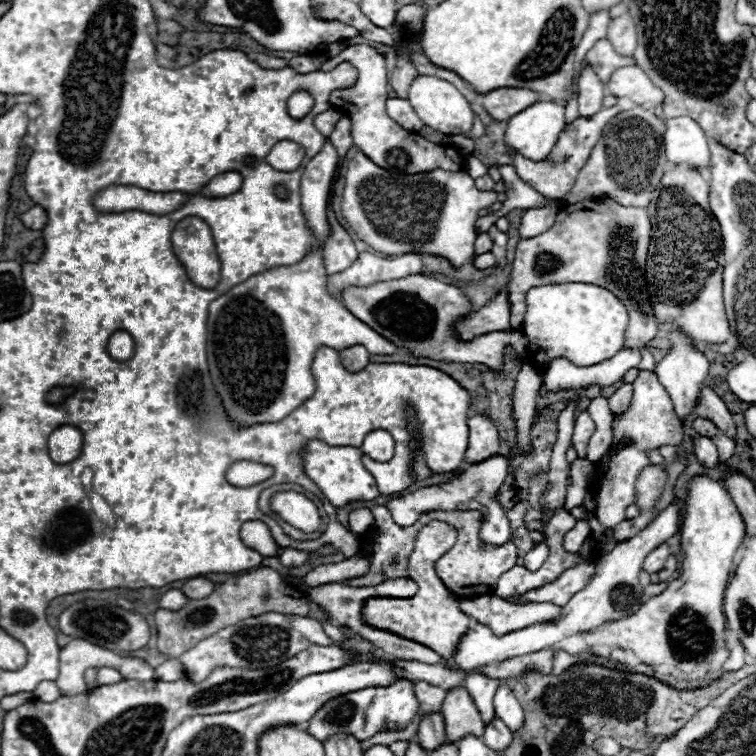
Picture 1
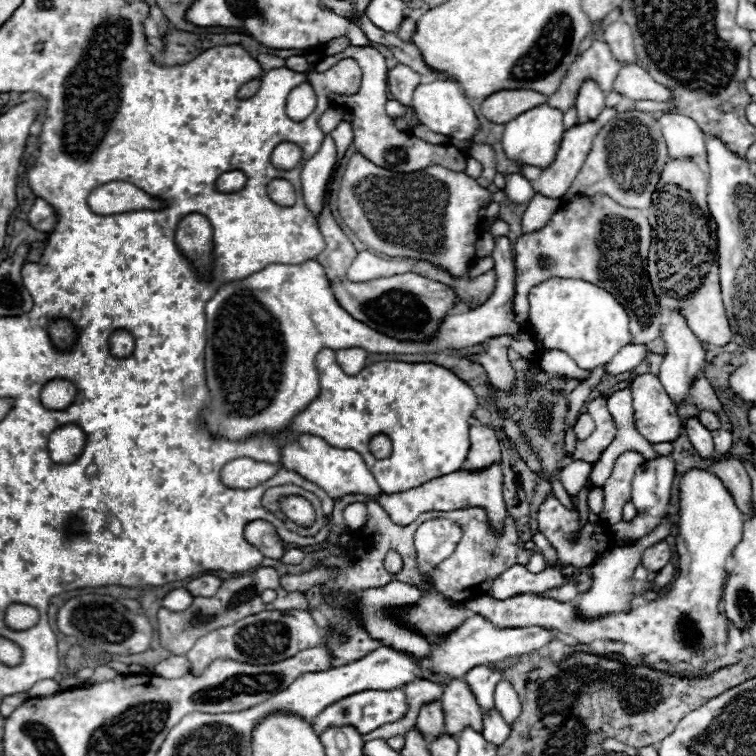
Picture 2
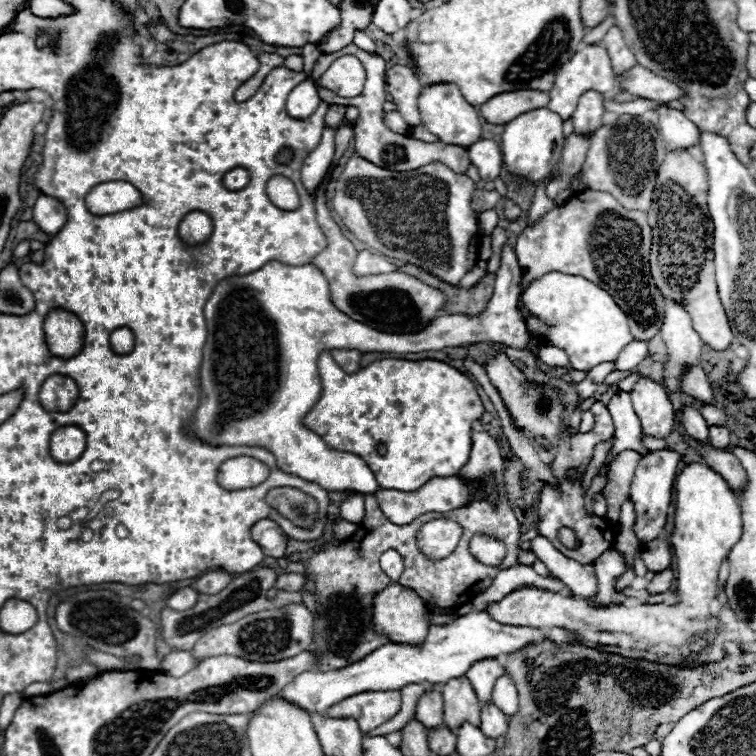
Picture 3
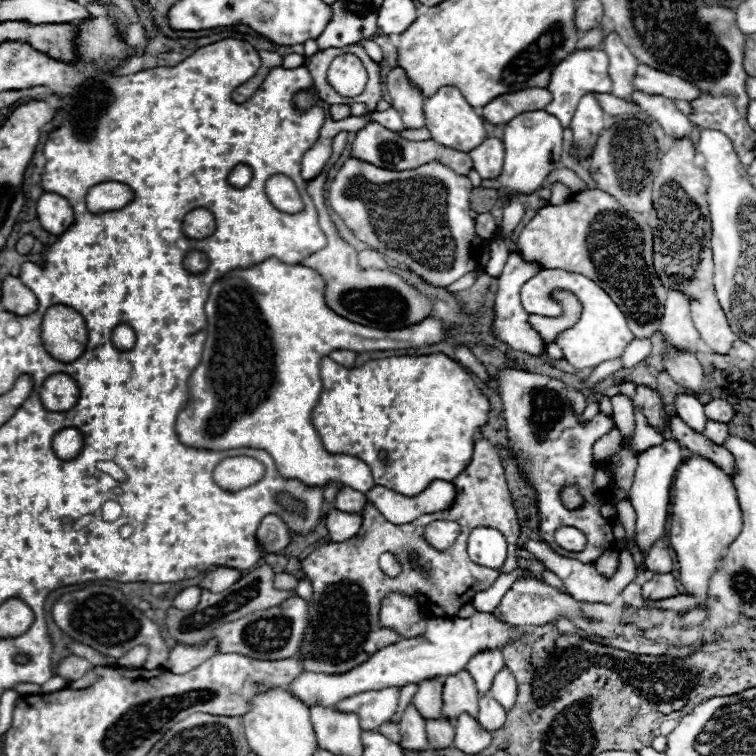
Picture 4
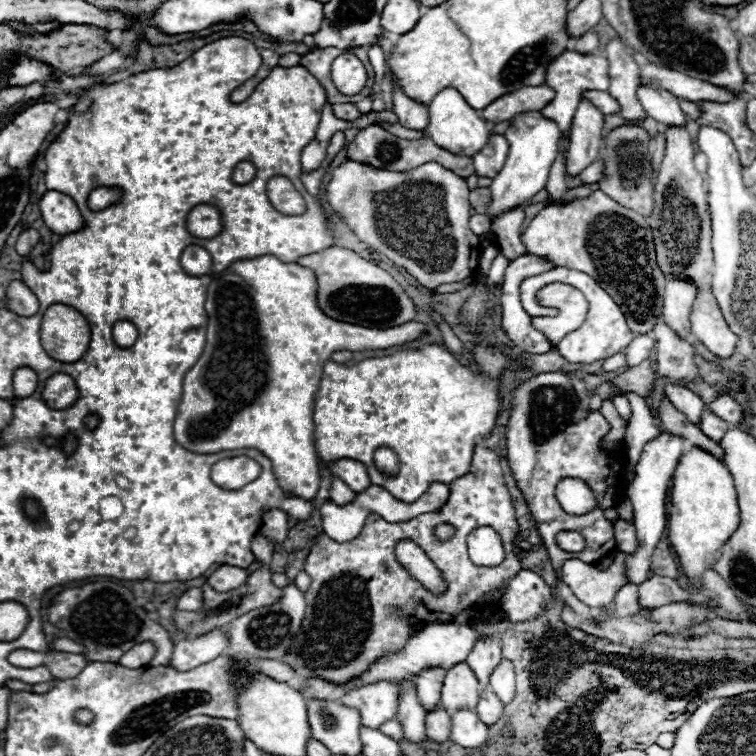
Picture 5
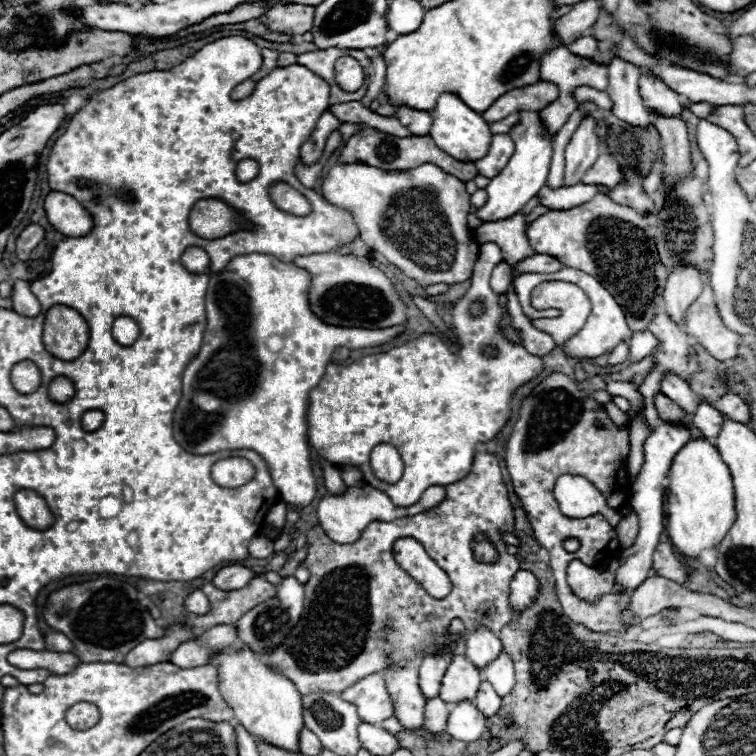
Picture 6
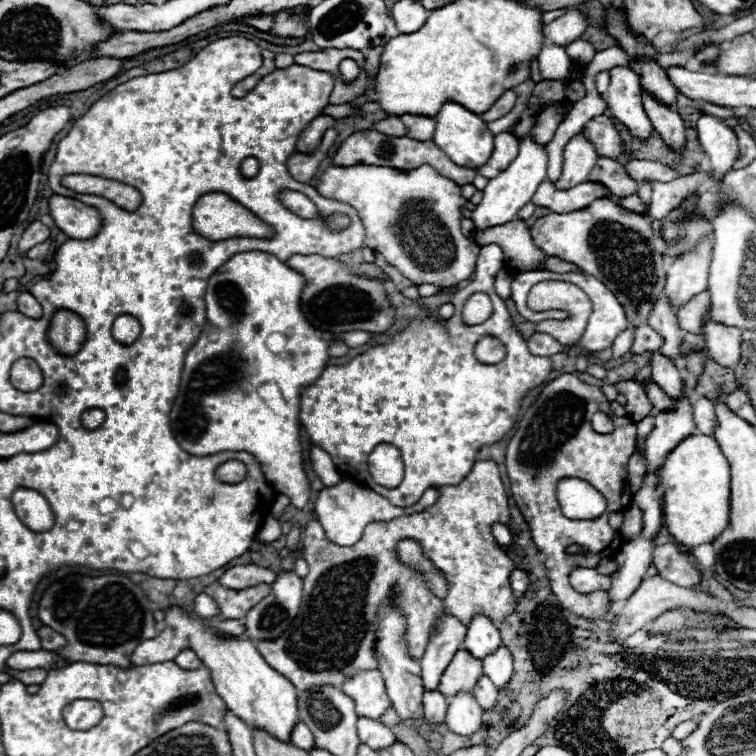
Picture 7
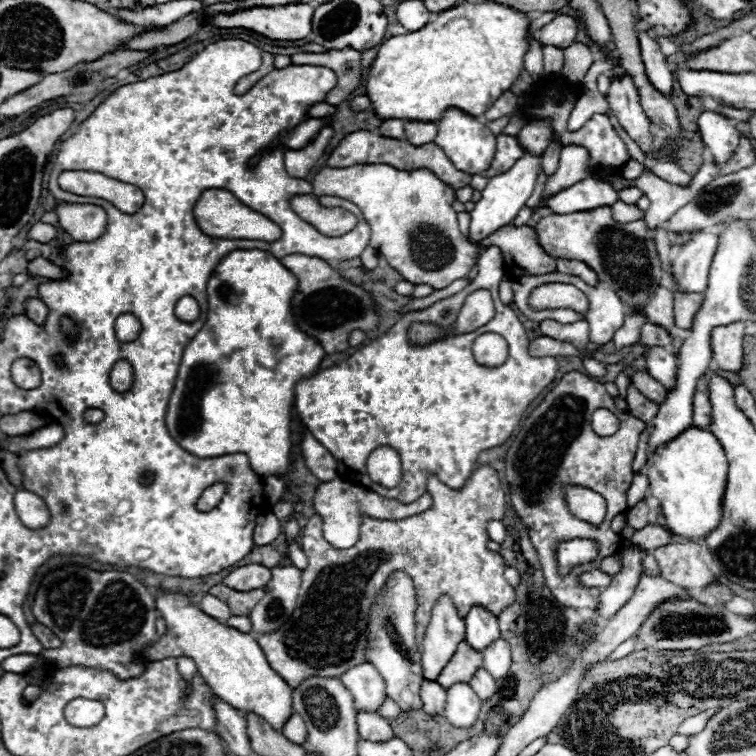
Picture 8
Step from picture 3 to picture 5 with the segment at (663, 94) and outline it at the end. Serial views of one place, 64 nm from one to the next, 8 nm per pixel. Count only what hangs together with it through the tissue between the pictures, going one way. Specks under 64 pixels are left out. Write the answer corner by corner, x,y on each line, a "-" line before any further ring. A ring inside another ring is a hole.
644,64
640,66
640,82
660,86
668,92
672,92
678,98
690,100
690,102
700,102
700,100
712,100
712,102
730,102
734,100
732,90
728,88
718,88
706,80
692,78
684,72
656,66
656,64

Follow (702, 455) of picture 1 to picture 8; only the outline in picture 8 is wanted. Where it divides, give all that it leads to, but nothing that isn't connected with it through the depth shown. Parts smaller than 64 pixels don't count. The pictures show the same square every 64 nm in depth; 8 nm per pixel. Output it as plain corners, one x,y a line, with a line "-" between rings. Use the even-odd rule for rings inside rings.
652,346
646,350
644,358
652,378
662,382
666,388
672,388
676,380
676,354
672,354
664,346

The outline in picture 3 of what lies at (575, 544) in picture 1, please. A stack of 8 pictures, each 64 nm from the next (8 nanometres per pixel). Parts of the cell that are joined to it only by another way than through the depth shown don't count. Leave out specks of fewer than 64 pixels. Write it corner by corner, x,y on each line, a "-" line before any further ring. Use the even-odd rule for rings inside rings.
612,436
610,440
606,440
606,442
600,442
600,444
594,448
594,458
592,458
590,466
588,466
588,472
586,472
586,480
584,480
584,488
586,488
586,490
590,488
590,482
592,482
592,478
596,476
598,468
604,464
604,460
606,460
608,452
612,450
612,444
614,444
614,436

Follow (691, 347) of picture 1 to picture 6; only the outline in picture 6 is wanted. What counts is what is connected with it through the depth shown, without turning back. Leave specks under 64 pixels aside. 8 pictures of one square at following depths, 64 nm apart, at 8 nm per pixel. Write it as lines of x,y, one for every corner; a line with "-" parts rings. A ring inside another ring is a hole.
678,266
668,272
664,288
666,312
680,326
684,324
684,310
700,296
704,288
704,274
694,266

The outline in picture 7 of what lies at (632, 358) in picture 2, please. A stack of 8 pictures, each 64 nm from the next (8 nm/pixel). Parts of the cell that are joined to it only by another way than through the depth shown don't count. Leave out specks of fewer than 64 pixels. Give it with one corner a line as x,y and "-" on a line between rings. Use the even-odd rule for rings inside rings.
642,324
640,328
636,328
634,334
634,344
632,344
632,352
634,354
642,354
642,352
654,352
664,344
664,338
660,338
660,334
650,328
648,324

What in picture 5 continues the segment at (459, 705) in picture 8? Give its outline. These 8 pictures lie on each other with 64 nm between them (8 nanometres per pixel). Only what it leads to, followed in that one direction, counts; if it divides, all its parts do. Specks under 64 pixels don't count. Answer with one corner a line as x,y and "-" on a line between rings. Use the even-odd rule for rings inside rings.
462,708
462,710
452,712
450,724
452,724
450,726
450,738
464,748
476,748
488,736
488,726
470,708

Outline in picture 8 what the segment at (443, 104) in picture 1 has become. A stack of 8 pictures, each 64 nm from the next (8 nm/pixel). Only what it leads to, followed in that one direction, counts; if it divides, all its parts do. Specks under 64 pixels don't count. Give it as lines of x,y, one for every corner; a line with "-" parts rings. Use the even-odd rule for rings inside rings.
450,108
444,112
444,116
438,120
438,134
434,138
434,144
438,144
444,154
452,160
452,164
460,170
466,170
468,174
484,174
492,160
494,160
494,154
496,154
496,136
486,128
486,124
478,122
476,118
456,110
456,108

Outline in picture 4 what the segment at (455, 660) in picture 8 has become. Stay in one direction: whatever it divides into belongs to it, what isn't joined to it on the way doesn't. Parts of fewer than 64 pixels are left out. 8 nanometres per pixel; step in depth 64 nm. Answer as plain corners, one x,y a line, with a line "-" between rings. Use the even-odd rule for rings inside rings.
460,670
458,674
452,674
444,682
442,690
442,714
450,720
458,718
460,714
468,712
476,718
478,714
478,688
468,670

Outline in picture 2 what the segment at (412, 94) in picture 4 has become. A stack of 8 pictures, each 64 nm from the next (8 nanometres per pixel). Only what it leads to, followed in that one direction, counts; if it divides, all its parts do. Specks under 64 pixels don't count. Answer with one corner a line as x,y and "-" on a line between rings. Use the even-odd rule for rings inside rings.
398,64
388,72
388,90
394,96
394,100
398,100
404,108
410,108
414,112
412,106
412,94
416,90
416,86
420,84
420,74
416,74
412,68

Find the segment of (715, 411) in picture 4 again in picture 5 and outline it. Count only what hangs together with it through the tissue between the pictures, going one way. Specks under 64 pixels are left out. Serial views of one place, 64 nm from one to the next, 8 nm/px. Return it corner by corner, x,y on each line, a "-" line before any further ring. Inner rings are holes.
724,394
724,396
716,398
714,402
710,402
708,410
712,410
716,416
724,418
730,424
742,422
742,406
730,394

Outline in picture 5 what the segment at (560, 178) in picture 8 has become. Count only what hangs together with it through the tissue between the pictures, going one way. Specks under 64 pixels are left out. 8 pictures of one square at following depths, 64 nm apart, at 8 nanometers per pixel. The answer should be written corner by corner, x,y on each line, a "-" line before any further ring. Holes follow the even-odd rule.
580,100
570,130
570,146
566,154
566,172
580,176
586,166
598,158
602,146
604,114
588,100

